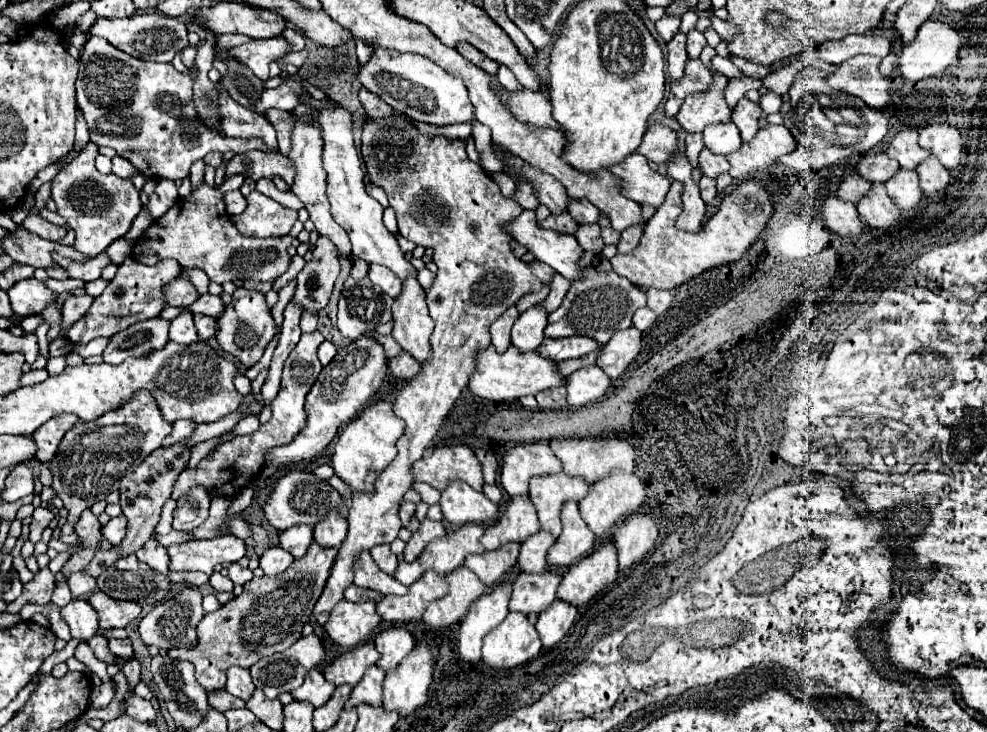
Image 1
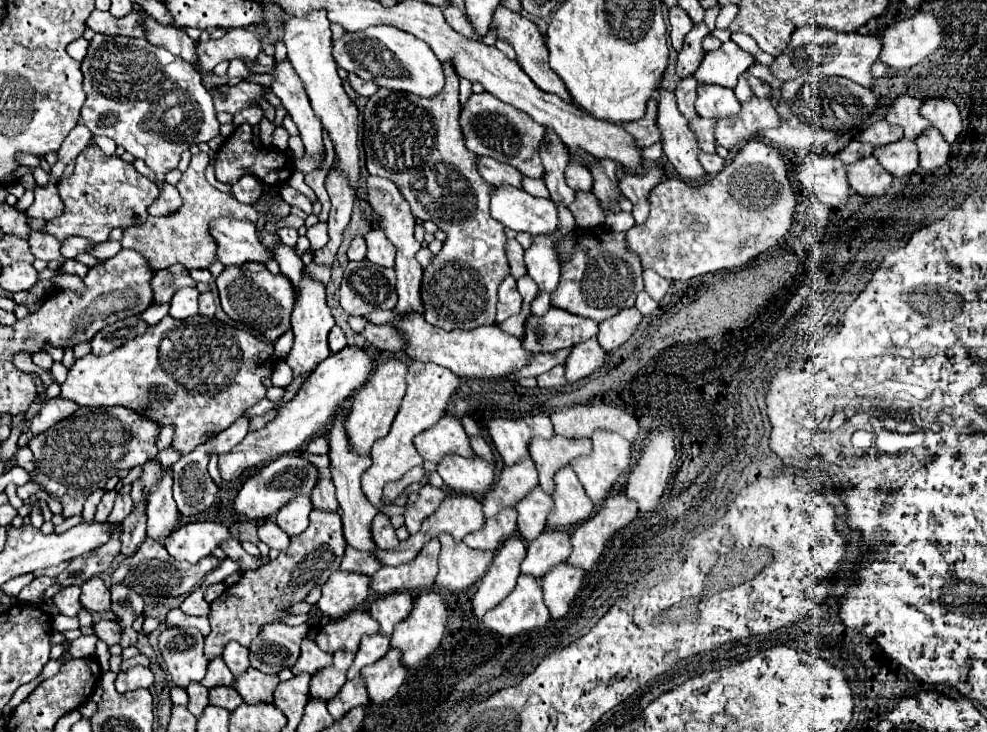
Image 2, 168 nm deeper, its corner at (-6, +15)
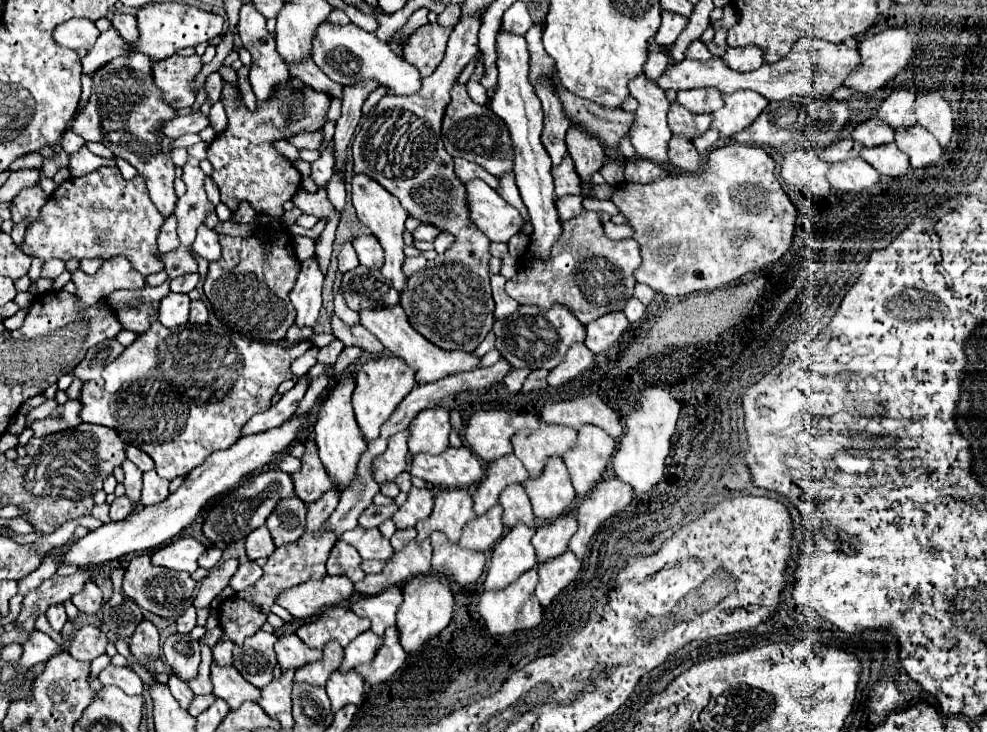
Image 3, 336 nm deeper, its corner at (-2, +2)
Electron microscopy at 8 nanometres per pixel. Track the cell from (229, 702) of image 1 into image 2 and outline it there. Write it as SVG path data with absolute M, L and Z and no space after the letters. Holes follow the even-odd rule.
M218 657L216 661L210 661L208 665L208 673L206 677L200 681L204 687L212 689L212 687L220 687L220 685L226 685L226 687L232 687L234 683L234 675L230 673L230 669L226 667L226 663Z

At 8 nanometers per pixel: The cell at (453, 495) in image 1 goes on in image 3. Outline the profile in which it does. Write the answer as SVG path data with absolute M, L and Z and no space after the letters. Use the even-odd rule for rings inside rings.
M448 446L438 456L416 454L410 474L424 478L436 488L470 488L480 482L484 470L478 458L466 446Z

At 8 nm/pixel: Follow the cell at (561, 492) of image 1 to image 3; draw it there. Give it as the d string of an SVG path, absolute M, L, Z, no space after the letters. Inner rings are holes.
M540 418L538 430L518 430L512 436L512 446L516 458L526 466L526 470L536 478L544 468L544 462L556 454L562 456L564 450L570 450L576 442L576 430L568 426L548 424Z

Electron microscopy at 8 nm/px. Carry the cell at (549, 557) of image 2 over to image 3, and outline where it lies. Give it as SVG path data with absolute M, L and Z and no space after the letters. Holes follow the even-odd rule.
M576 512L562 514L560 518L540 526L532 538L532 544L536 548L536 560L546 562L550 558L556 558L556 554L562 554L568 548L568 540L576 532Z

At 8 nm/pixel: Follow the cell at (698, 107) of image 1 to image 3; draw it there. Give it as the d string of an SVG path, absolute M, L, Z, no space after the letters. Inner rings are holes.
M744 46L744 48L728 48L724 62L736 68L738 72L750 72L764 64L764 50L760 46Z

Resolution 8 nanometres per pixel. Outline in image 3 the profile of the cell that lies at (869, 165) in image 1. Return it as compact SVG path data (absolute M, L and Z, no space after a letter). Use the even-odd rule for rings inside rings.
M874 116L874 118L868 118L860 124L856 124L852 138L858 140L862 146L878 146L884 142L892 142L894 130L882 118Z

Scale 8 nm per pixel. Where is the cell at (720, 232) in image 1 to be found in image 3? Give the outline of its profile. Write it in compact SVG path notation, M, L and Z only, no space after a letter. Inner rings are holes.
M726 144L710 150L704 158L704 166L706 172L664 174L650 184L622 182L610 196L628 226L632 226L634 240L640 244L642 264L634 270L636 282L648 284L666 296L686 296L720 288L746 272L762 270L766 264L780 260L792 242L798 212L774 176L774 160L762 148Z

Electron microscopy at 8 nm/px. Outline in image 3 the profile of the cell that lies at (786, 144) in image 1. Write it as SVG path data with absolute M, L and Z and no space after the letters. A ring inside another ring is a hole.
M736 90L732 94L722 94L724 106L712 112L712 128L720 132L722 138L730 138L734 132L744 130L756 120L756 114L768 106L768 100L752 90Z

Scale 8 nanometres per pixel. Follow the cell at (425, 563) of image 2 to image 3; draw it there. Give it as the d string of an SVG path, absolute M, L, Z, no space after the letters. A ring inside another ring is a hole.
M426 538L424 542L412 540L402 550L394 552L392 558L388 558L386 566L378 574L366 574L364 580L356 584L356 590L366 596L380 594L388 586L396 586L406 582L412 576L428 574L430 572L430 558L432 558L432 546Z

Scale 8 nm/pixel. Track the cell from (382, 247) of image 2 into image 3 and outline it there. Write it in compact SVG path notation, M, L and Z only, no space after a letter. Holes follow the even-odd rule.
M358 236L352 240L356 254L360 258L362 266L368 266L370 270L380 270L384 264L384 254L382 254L382 246L378 244L378 240L374 236Z

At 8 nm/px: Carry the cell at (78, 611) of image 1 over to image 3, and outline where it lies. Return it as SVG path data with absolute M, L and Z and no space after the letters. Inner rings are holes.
M62 604L50 606L48 612L46 612L46 618L48 618L50 626L52 626L56 632L60 632L60 630L64 628L64 624L66 624L66 612L64 612L64 606L62 606Z

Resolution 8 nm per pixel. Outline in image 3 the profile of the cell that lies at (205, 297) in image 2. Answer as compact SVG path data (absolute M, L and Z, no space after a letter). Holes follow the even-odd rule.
M192 300L190 302L188 322L192 322L192 324L206 324L208 322L208 310L206 310L202 300Z

